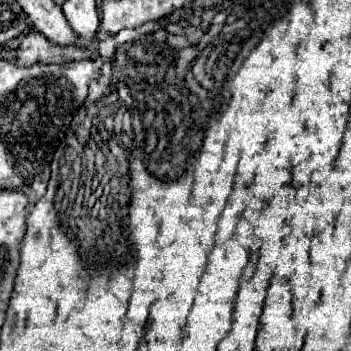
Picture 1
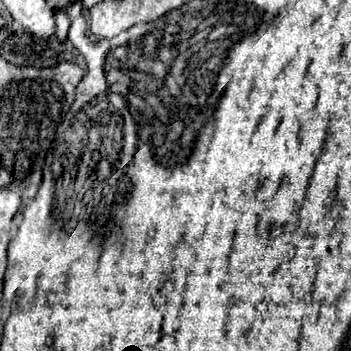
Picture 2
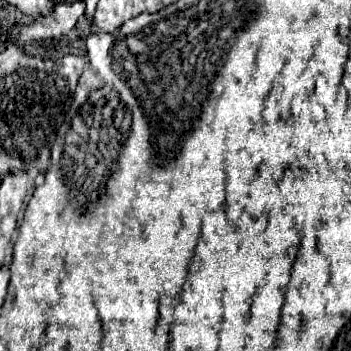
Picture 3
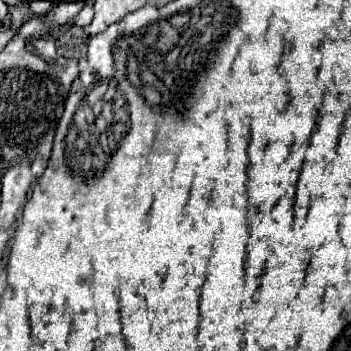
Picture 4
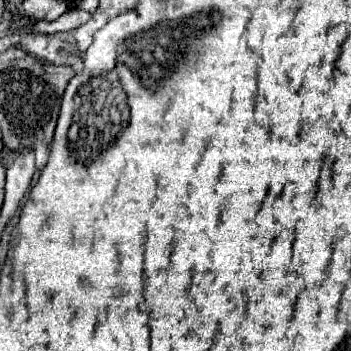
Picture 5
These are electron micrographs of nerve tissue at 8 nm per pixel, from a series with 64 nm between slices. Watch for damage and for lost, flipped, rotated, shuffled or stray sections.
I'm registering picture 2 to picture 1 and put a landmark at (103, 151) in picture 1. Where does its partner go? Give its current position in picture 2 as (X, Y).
(96, 158)

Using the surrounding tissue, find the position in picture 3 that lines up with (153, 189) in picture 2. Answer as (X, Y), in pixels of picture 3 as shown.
(146, 196)

